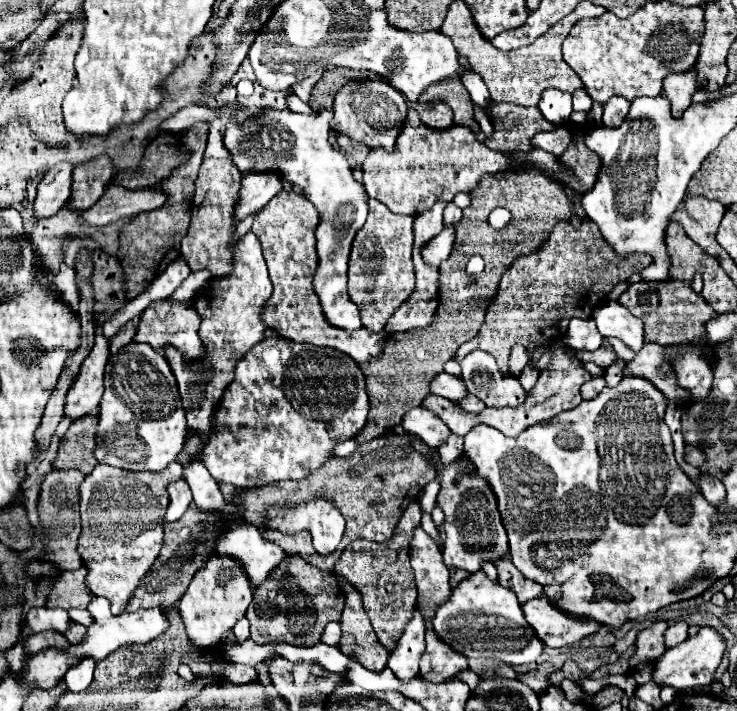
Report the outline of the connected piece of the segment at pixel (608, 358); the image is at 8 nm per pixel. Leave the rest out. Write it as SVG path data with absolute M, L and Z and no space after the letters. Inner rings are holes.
M604 341L598 351L594 351L594 353L578 351L576 357L578 357L580 361L592 361L592 363L596 363L596 365L600 365L600 367L610 367L610 365L612 365L612 359L616 359L616 353L614 353L612 345L610 345L608 341Z

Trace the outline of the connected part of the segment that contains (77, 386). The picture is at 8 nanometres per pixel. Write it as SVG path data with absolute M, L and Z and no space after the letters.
M96 323L96 343L90 355L84 359L72 389L66 395L64 413L78 419L88 413L96 413L104 393L104 367L110 357L110 339L102 333L102 325Z

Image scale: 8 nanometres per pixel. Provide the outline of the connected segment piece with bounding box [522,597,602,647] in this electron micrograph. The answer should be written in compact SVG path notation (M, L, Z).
M546 597L530 599L522 605L526 621L548 647L568 647L596 633L602 623L558 609Z

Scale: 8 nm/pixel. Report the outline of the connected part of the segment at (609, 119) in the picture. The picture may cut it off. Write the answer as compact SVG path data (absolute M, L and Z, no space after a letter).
M612 97L606 105L604 105L604 125L606 127L620 127L620 123L624 123L624 117L628 115L628 107L630 101L624 97Z

